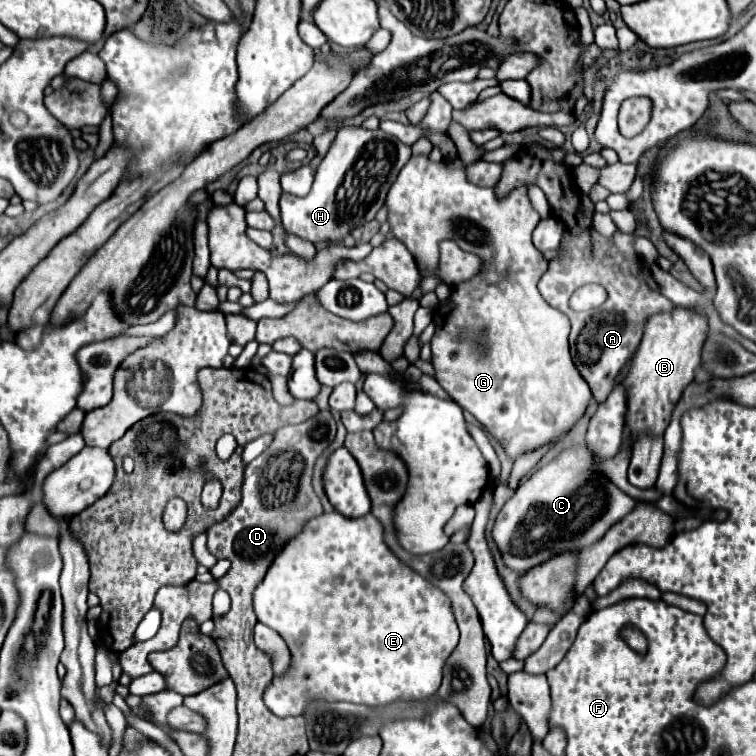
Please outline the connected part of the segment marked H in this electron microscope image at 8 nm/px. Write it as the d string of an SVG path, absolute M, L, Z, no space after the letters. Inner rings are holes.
M343 126L329 152L321 160L311 192L303 198L293 194L281 194L281 218L287 234L287 246L293 254L313 260L315 246L341 244L345 236L355 228L363 228L381 210L385 196L395 182L399 170L411 156L411 146L403 144L399 138L385 134L383 130L365 130L361 126ZM303 238L303 240L297 240Z

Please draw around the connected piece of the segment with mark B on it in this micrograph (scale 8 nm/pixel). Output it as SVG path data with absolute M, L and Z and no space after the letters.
M675 306L671 312L659 312L647 318L643 340L633 356L631 370L623 380L629 404L627 428L633 438L637 438L641 432L651 434L665 432L673 406L677 404L685 386L693 382L695 370L701 364L701 348L707 340L707 334L709 334L707 316L691 308Z

